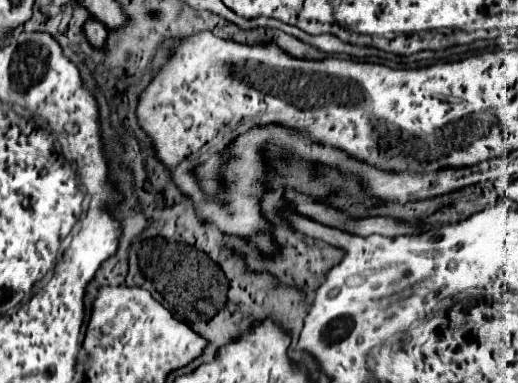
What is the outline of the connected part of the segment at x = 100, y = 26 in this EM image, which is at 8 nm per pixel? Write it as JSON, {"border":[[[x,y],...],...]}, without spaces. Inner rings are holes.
{"border":[[[88,21],[88,25],[84,25],[84,31],[88,33],[88,41],[92,41],[92,45],[104,45],[104,29],[106,25],[100,21]]]}

